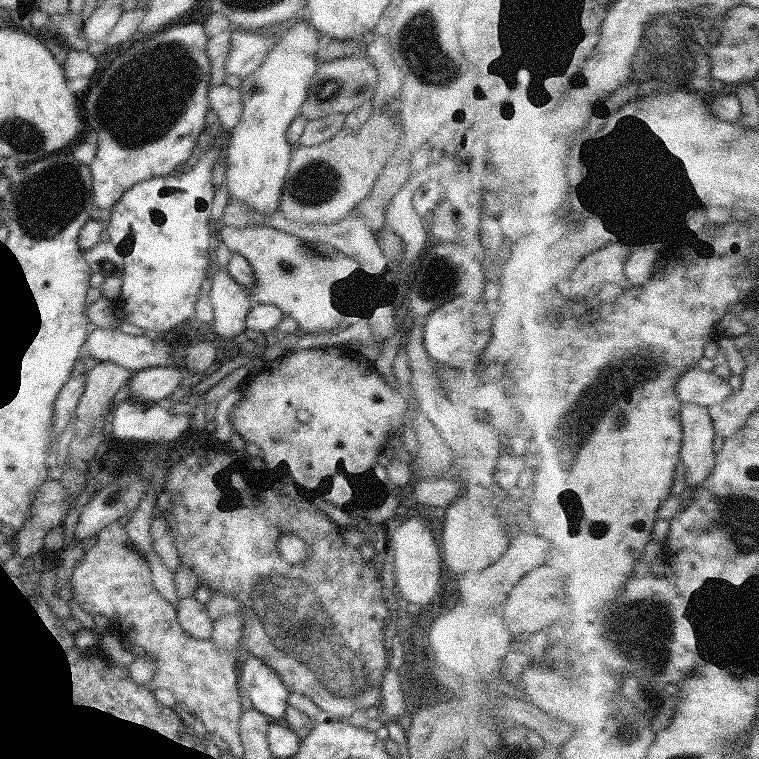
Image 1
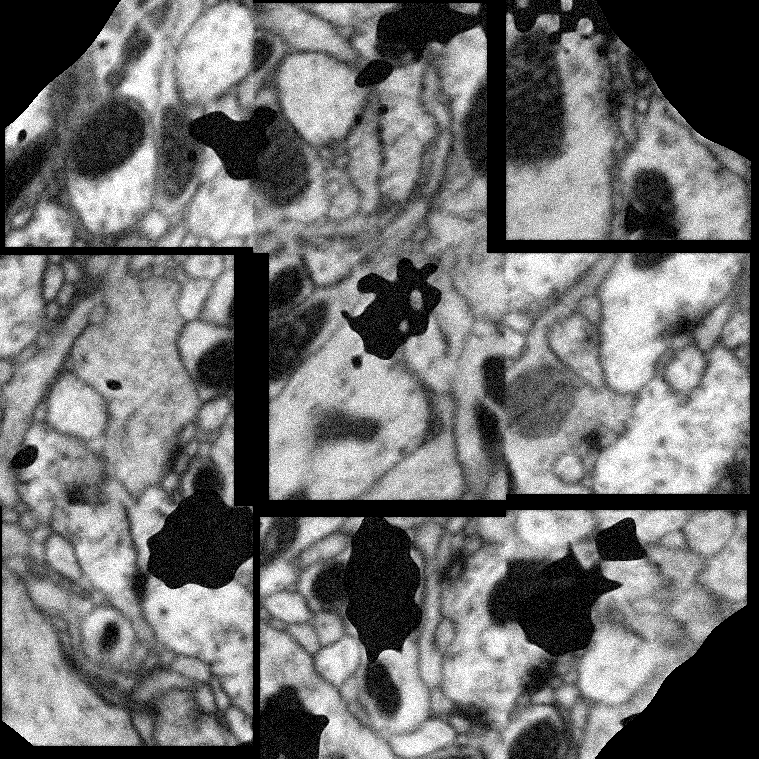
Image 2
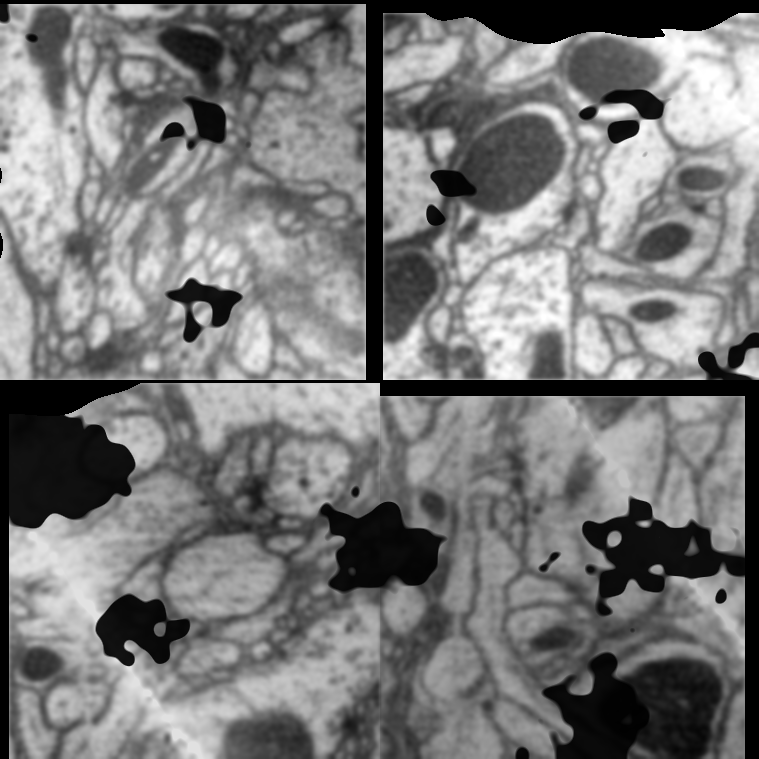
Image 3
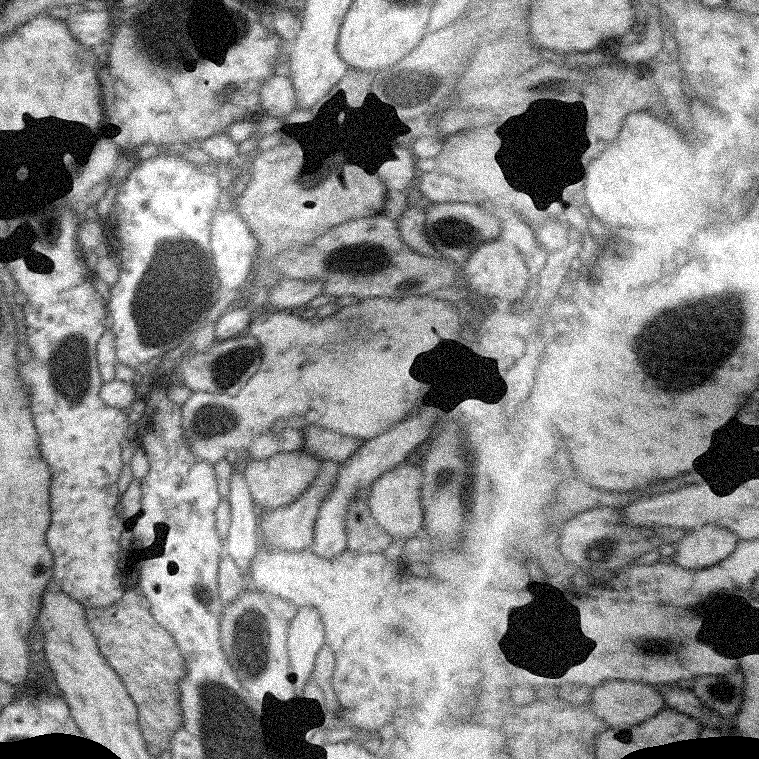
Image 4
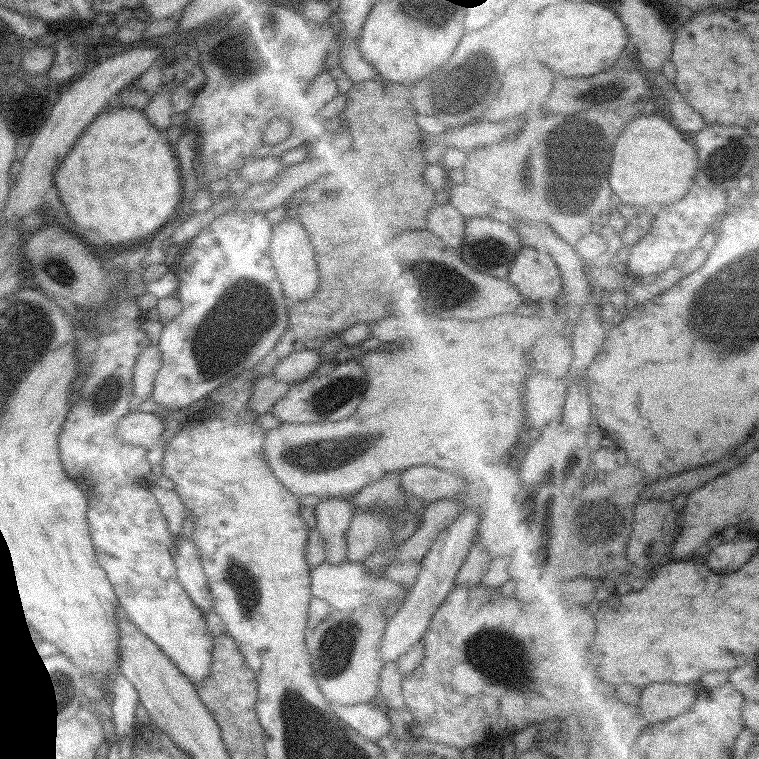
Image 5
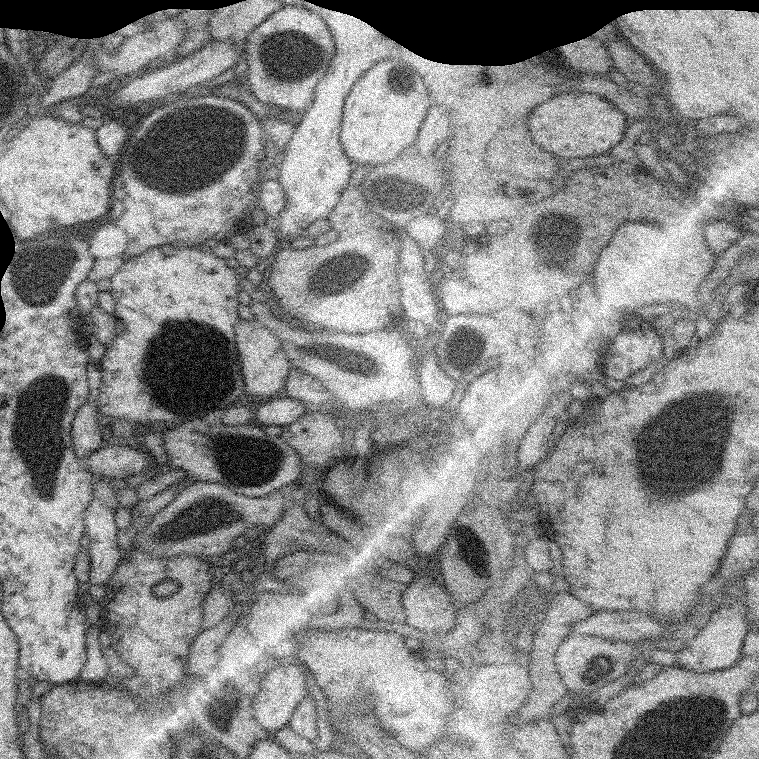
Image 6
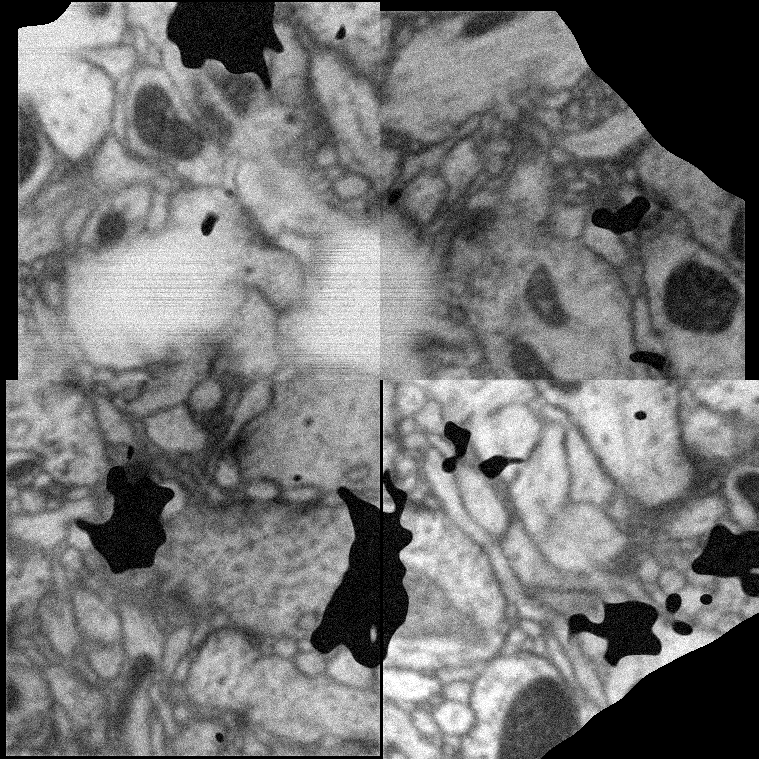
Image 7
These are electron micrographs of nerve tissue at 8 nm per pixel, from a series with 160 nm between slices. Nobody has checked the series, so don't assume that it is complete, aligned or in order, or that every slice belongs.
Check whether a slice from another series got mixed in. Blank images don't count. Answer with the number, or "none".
none

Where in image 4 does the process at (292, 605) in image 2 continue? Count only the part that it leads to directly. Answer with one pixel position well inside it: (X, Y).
(242, 539)

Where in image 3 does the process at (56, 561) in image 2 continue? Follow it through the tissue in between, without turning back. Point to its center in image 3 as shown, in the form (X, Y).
(86, 61)

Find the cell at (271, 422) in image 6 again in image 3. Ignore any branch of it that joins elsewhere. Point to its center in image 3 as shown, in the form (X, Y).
(624, 373)

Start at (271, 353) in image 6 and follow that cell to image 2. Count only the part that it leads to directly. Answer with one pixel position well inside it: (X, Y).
(74, 407)

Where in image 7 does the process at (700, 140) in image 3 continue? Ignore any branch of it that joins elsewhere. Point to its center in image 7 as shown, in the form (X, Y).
(74, 101)

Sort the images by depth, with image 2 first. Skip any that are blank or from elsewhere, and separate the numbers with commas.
2, 5, 4, 6, 3, 1, 7

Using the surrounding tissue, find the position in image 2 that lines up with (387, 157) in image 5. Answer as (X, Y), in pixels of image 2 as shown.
(131, 294)

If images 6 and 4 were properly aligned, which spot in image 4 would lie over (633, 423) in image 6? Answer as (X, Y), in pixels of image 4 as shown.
(626, 332)

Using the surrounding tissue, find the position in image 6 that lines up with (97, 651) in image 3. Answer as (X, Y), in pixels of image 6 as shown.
(521, 345)

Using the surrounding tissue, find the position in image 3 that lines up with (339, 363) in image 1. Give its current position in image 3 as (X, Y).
(337, 35)

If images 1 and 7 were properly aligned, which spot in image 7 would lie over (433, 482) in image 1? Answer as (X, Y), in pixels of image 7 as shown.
(434, 416)

